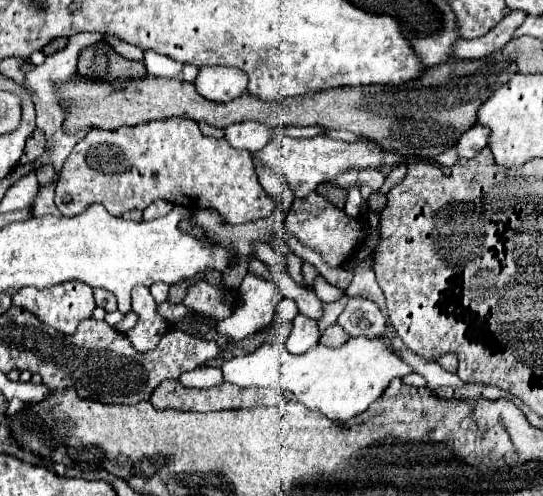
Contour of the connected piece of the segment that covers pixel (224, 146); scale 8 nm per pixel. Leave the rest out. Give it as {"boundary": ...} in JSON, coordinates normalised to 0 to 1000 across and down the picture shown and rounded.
{"boundary":[[[352,238],[282,242],[245,258],[219,258],[212,266],[182,258],[164,262],[120,323],[101,379],[101,411],[116,435],[142,435],[164,411],[186,411],[208,435],[227,435],[238,423],[267,423],[289,399],[341,415],[348,423],[392,419],[411,435],[414,448],[425,452],[451,452],[462,444],[492,440],[510,415],[499,391],[492,391],[473,363],[462,306],[429,298],[414,278],[400,282],[374,274],[363,246]]]}

